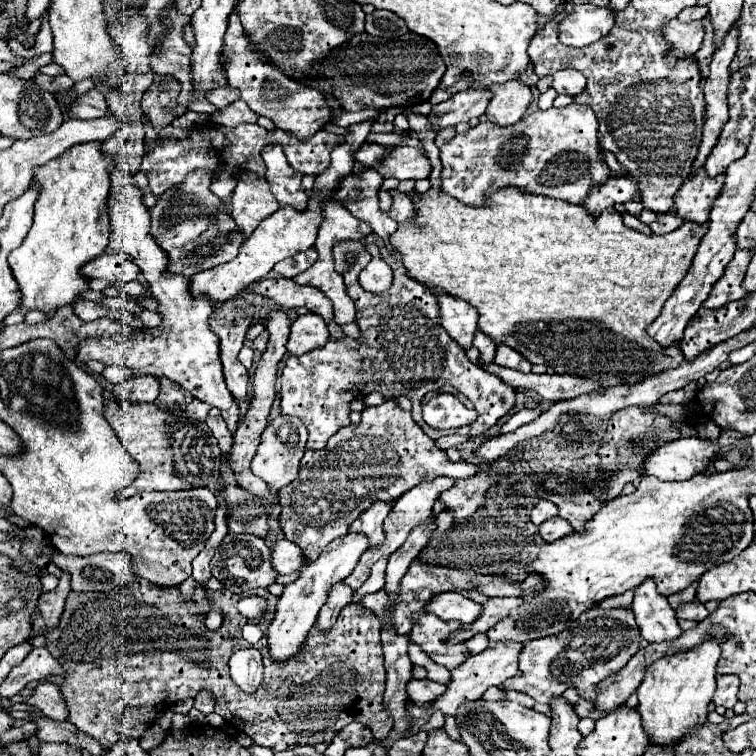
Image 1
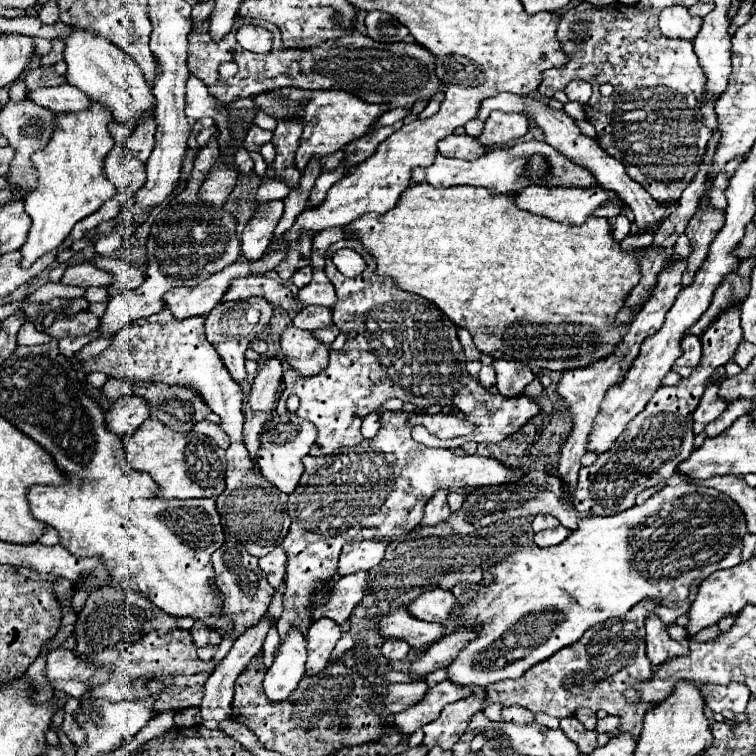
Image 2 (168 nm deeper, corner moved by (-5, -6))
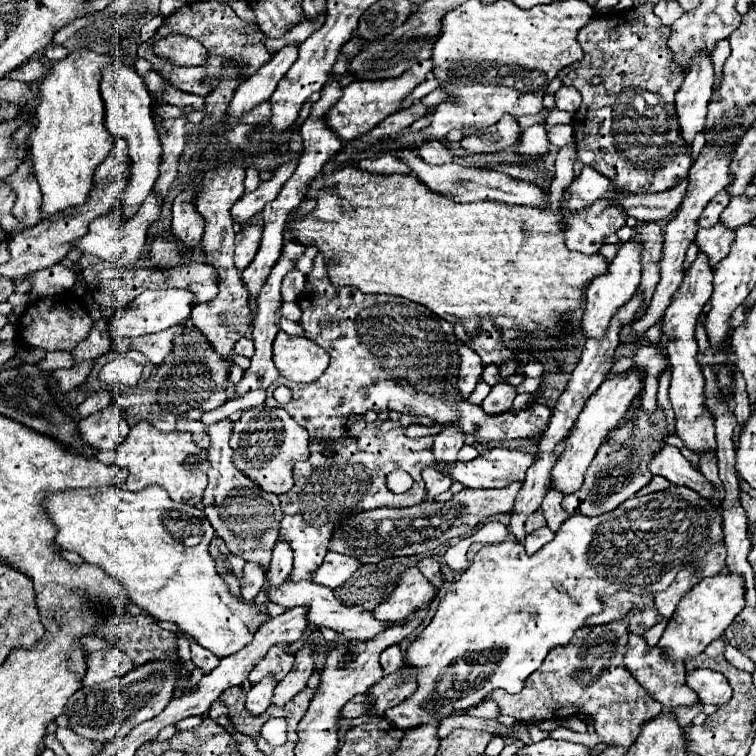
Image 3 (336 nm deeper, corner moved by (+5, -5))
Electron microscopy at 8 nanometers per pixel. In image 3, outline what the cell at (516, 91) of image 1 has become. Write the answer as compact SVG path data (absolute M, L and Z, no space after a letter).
M504 115L496 125L476 129L474 135L468 135L460 145L468 153L500 153L514 145L520 137L520 125L512 115Z

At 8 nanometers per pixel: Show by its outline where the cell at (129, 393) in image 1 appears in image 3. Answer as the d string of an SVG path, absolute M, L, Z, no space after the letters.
M112 403L106 409L82 419L78 423L78 431L88 447L92 447L96 453L104 453L116 449L126 439L130 427L120 407Z

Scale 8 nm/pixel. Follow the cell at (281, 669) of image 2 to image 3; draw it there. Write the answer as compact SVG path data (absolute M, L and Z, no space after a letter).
M266 677L262 679L258 685L254 685L248 693L246 693L246 711L250 715L262 715L272 701L272 693L274 693L274 679Z

